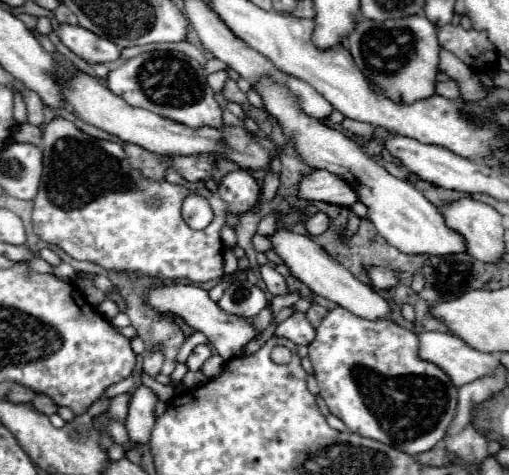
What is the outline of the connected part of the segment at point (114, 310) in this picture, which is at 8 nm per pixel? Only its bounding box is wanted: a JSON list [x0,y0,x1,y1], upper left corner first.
[98,299,118,321]

